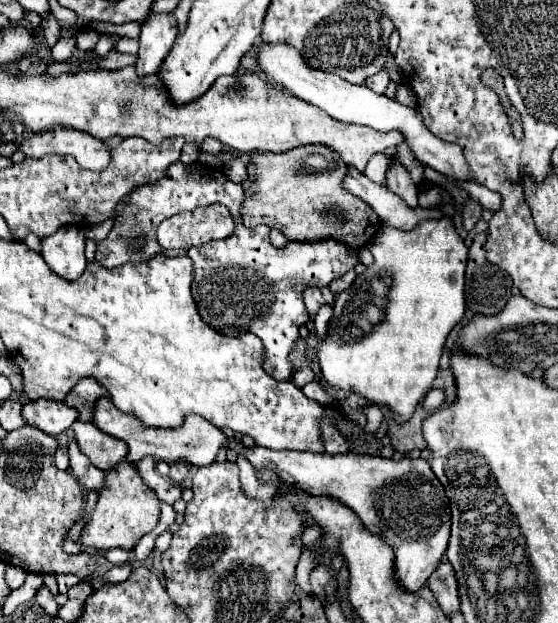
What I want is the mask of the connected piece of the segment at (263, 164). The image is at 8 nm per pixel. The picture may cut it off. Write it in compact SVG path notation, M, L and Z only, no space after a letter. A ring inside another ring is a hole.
M306 145L306 147L296 147L292 151L286 151L286 153L256 153L248 163L248 173L250 173L250 169L252 169L252 175L250 175L250 183L246 181L246 185L244 185L246 201L242 207L242 221L246 225L266 223L268 227L280 229L288 241L318 241L318 239L334 237L334 239L344 241L354 247L368 245L368 241L382 227L374 209L370 209L368 203L360 201L358 197L354 197L352 193L348 193L342 187L348 167L346 167L346 163L342 163L342 159L338 159L336 151L330 151L328 147ZM312 155L320 155L326 163L326 169L312 171L312 165L304 165L304 161Z

